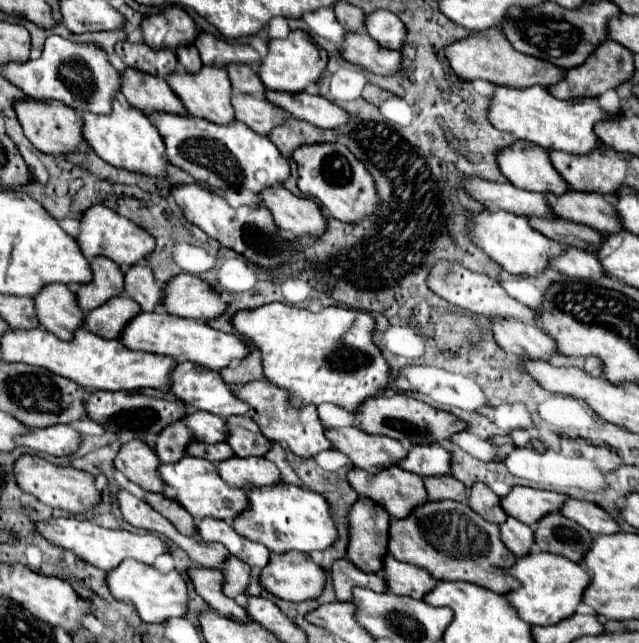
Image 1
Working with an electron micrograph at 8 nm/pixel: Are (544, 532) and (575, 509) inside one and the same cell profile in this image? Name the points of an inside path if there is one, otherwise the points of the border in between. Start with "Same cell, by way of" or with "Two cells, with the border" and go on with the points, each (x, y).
Two cells, with the border (561, 511), (563, 516), (574, 520), (594, 535)

